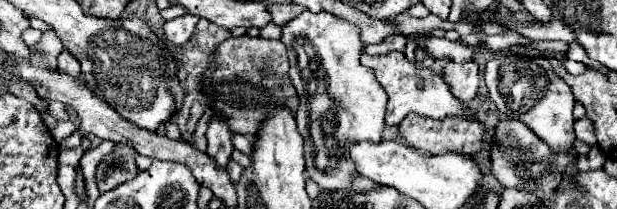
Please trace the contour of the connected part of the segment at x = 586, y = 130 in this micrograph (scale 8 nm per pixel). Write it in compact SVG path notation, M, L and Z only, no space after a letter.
M581 117L574 123L574 132L577 139L585 141L587 145L597 145L597 137L595 137L595 129L593 129L593 121L589 117Z

